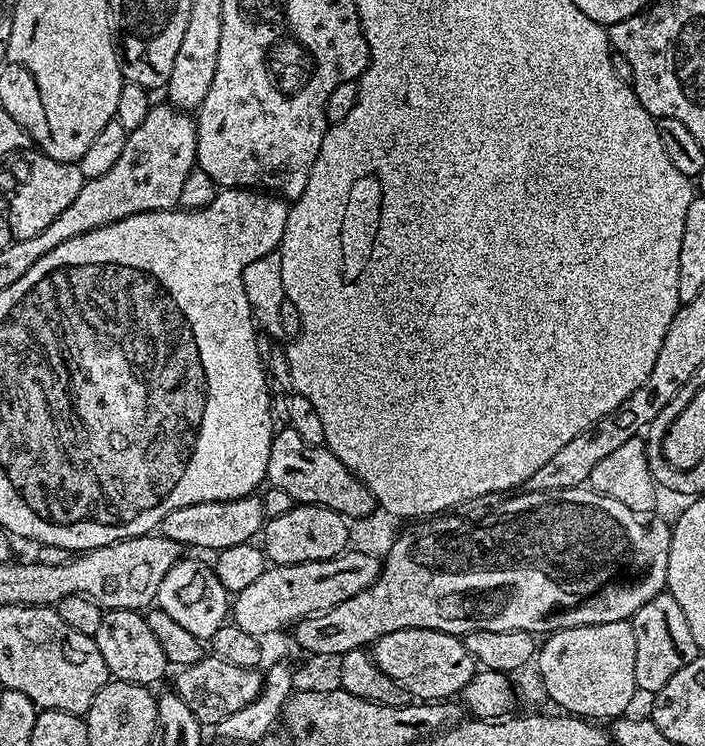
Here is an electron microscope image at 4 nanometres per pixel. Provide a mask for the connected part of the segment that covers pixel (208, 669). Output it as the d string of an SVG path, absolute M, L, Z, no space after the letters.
M208 654L204 659L179 669L175 673L176 685L174 691L176 695L194 710L196 717L200 719L201 725L214 726L222 722L222 718L235 714L242 710L242 706L254 702L258 698L260 687L264 684L264 677L257 669L233 666L230 662L222 662L217 656Z

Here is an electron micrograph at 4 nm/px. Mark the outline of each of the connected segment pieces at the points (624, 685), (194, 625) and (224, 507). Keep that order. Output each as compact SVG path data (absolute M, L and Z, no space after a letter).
M629 621L562 628L545 640L539 645L534 668L540 671L544 692L560 707L557 709L593 722L611 721L631 709L638 689L634 682L634 630Z
M182 558L162 578L162 586L158 586L155 603L174 622L180 623L184 629L190 630L194 638L202 642L211 641L214 634L218 634L220 627L226 623L230 616L230 594L222 582L218 582L218 574L211 563L203 564L200 560Z
M253 494L237 500L178 506L178 510L170 510L170 514L162 518L158 532L159 535L170 538L170 542L178 542L185 549L212 548L213 553L218 553L226 546L242 546L255 541L261 535L265 523L260 496Z

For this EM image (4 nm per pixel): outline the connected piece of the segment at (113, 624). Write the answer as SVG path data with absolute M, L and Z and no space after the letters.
M134 608L107 609L94 639L98 650L102 650L102 658L106 658L108 674L113 680L156 686L170 671L166 654L162 654L162 646L150 631L148 617L143 611Z

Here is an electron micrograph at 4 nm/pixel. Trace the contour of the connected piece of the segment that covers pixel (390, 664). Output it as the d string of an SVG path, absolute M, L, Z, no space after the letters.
M407 628L394 630L371 645L372 660L394 682L401 684L409 697L420 702L444 702L463 693L464 687L474 678L478 665L470 650L466 650L463 639L442 630Z

